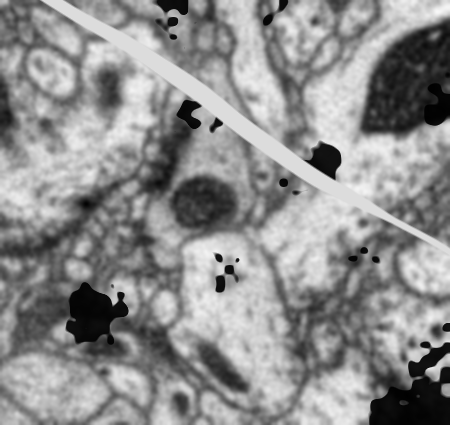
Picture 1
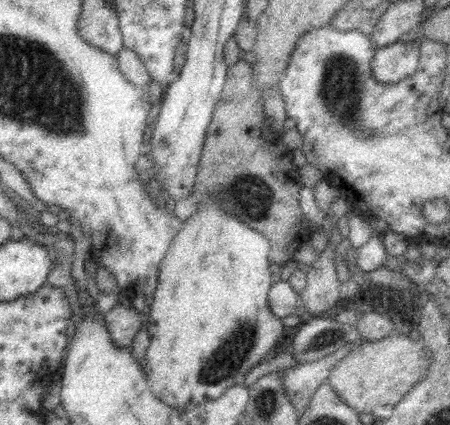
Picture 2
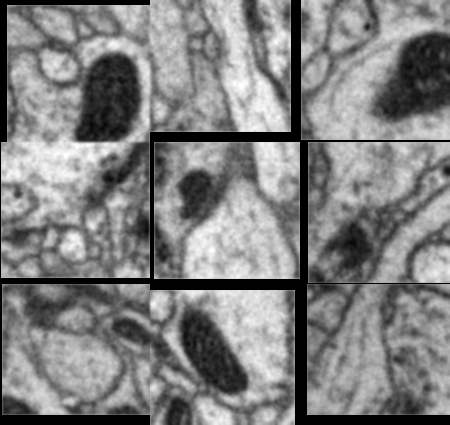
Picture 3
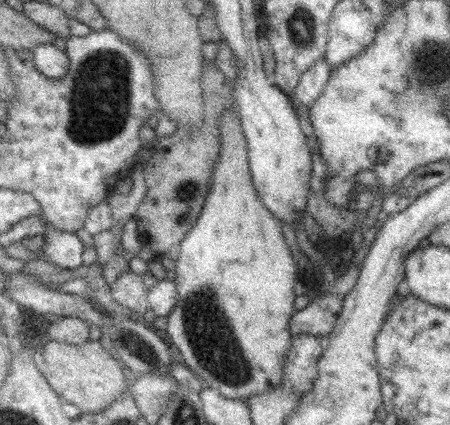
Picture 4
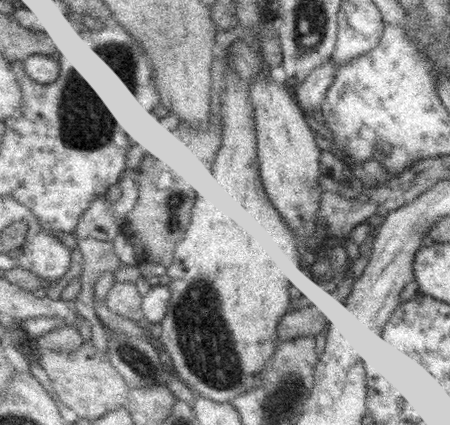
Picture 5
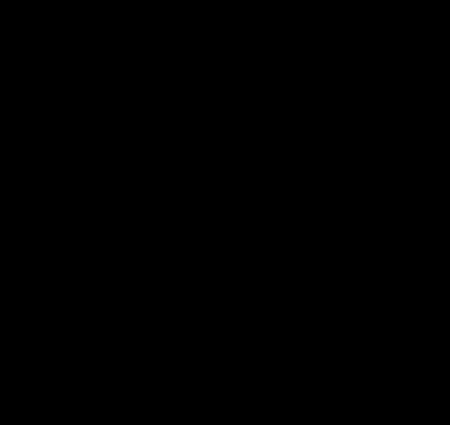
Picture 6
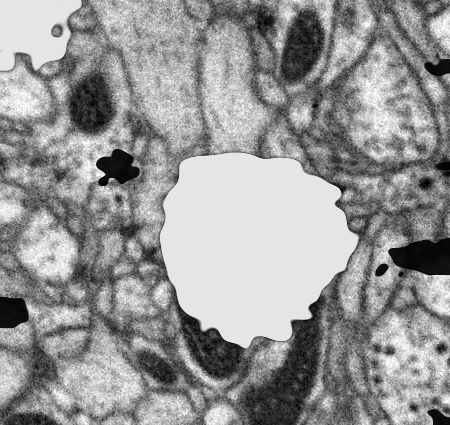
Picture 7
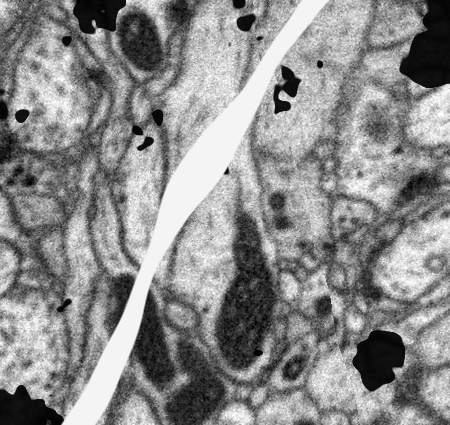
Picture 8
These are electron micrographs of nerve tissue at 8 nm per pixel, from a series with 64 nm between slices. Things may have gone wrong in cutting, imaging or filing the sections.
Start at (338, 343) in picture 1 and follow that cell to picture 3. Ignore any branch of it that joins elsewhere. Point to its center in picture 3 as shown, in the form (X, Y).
(328, 309)

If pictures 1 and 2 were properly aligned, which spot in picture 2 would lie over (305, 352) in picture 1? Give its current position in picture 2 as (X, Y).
(137, 343)

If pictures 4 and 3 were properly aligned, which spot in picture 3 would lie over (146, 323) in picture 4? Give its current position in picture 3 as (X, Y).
(148, 313)

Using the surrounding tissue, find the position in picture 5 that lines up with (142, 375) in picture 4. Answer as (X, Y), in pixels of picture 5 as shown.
(135, 382)

